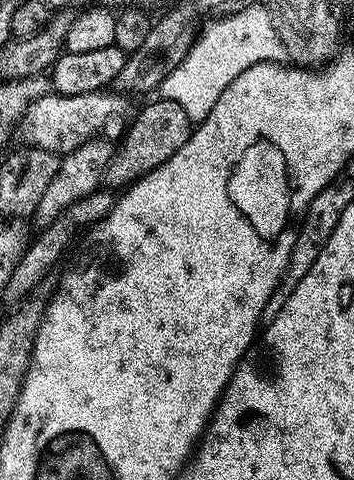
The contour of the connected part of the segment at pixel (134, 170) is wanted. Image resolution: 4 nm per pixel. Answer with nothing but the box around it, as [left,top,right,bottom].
[105,97,192,189]

